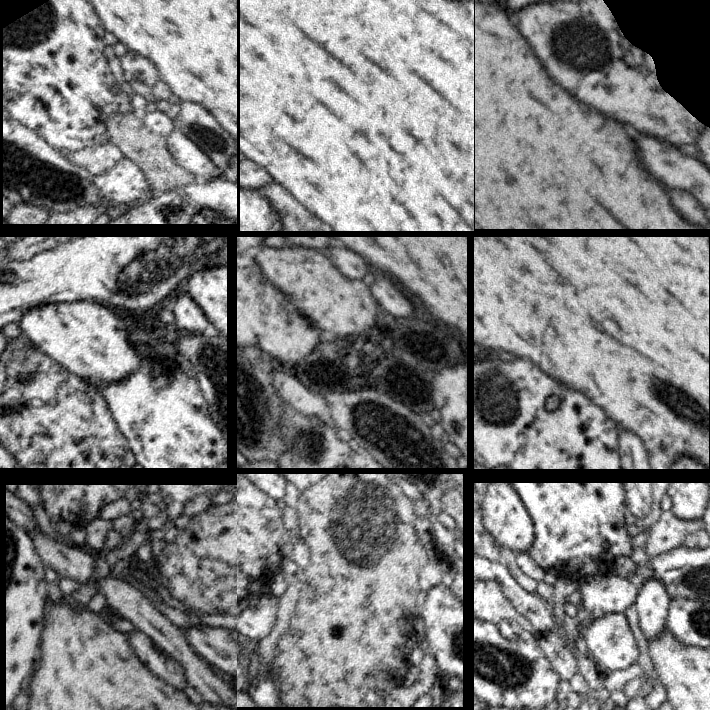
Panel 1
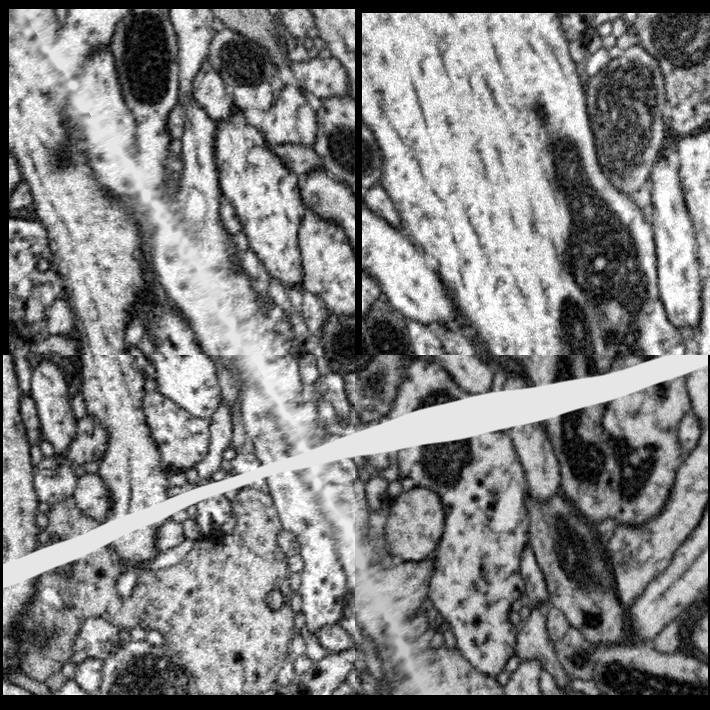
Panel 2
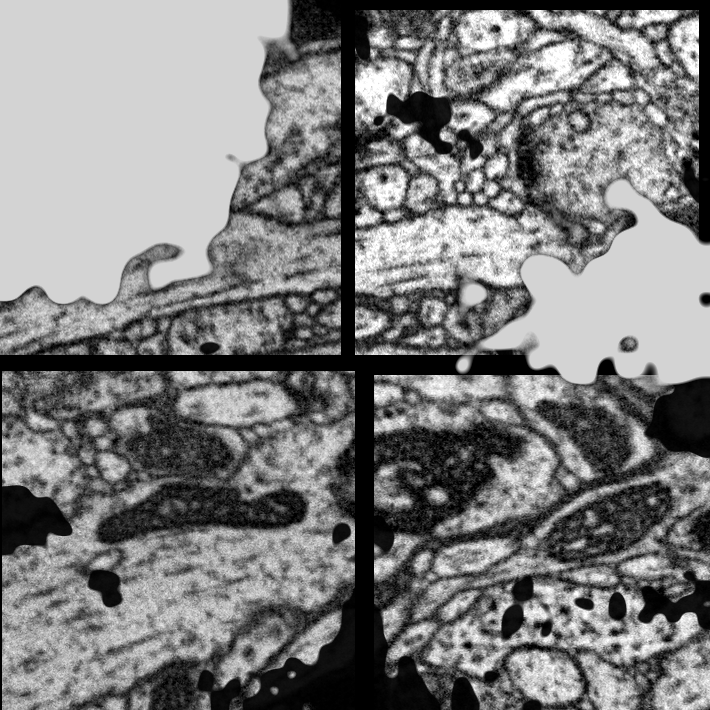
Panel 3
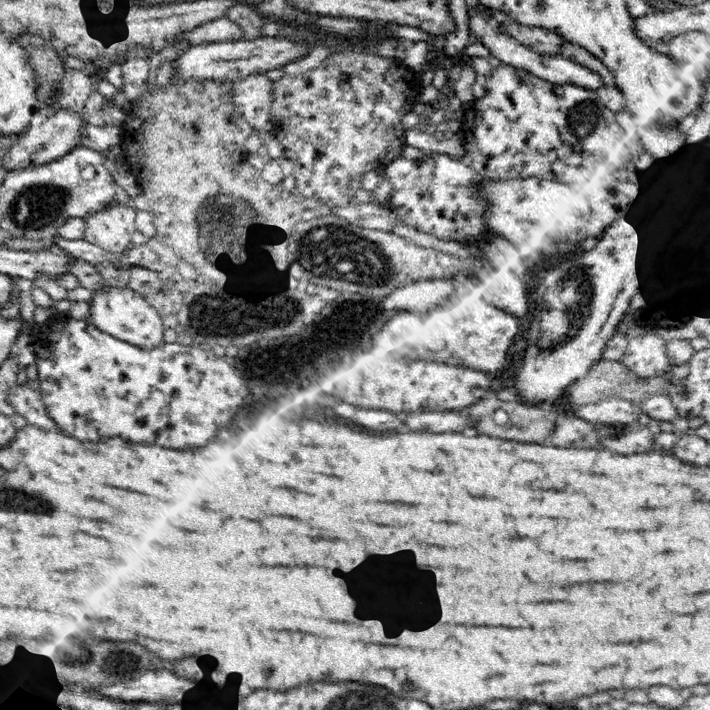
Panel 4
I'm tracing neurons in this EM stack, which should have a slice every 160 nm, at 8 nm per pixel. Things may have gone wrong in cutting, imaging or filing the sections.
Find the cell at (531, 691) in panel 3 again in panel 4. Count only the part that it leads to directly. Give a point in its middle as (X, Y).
(124, 313)

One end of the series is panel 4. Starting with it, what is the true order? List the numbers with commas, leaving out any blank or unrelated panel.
4, 1, 2, 3

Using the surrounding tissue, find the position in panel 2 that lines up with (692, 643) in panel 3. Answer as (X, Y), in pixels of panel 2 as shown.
(464, 650)

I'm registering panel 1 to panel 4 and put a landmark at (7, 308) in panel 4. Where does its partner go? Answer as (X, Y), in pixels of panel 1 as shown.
(603, 604)

